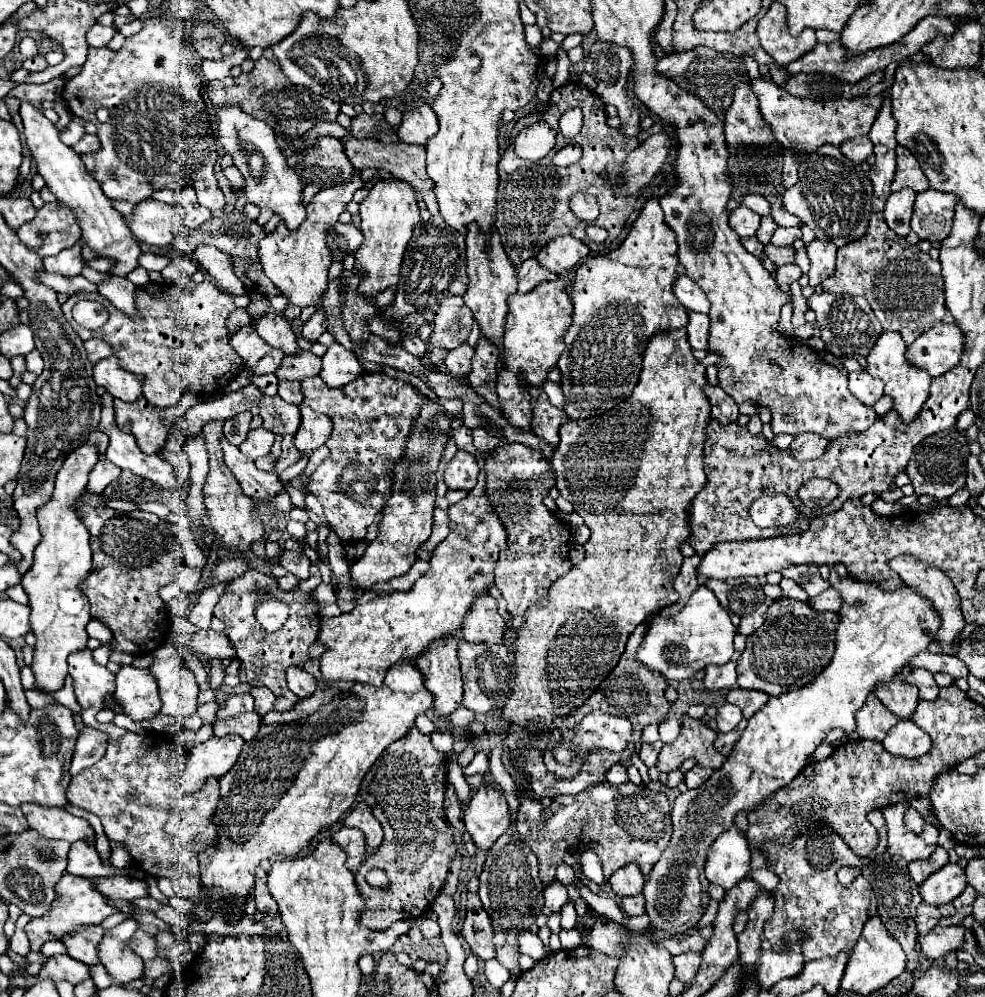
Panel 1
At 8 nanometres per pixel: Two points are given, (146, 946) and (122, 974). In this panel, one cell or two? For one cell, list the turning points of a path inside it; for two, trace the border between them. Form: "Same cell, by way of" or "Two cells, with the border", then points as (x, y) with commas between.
Two cells, with the border (139, 927), (137, 931), (135, 931), (135, 934), (133, 935), (130, 944), (133, 948), (133, 951), (139, 957), (142, 957), (144, 960)

